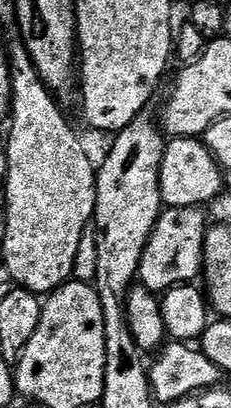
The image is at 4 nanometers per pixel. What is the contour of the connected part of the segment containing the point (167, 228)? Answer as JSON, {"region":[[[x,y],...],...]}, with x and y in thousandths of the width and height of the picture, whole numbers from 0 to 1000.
{"region":[[[883,507],[714,510],[701,517],[602,642],[593,686],[606,703],[641,716],[710,721],[779,696],[840,694],[874,674],[887,645],[887,574],[913,556],[909,542],[887,542],[887,520]]]}

